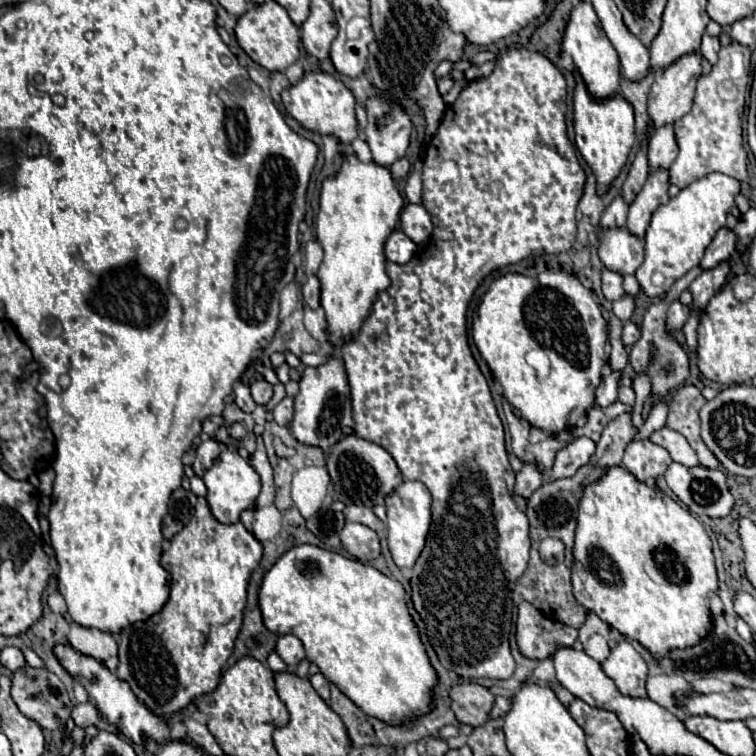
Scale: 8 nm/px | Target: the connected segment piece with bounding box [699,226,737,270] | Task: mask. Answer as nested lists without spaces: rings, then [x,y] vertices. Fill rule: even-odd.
[[[723,226],[723,228],[715,234],[713,242],[707,246],[705,256],[703,256],[703,260],[701,260],[699,266],[705,268],[705,270],[717,266],[719,262],[723,262],[723,260],[727,260],[727,258],[733,256],[735,246],[737,246],[737,236],[735,236],[735,232],[733,232],[731,228],[727,228],[727,226]]]

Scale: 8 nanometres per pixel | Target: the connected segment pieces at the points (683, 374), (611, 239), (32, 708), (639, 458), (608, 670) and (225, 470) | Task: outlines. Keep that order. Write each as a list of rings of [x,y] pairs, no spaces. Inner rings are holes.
[[[699,266],[691,268],[681,280],[677,280],[673,284],[673,288],[665,294],[665,298],[657,304],[651,304],[643,316],[643,324],[641,324],[641,338],[637,340],[637,344],[631,348],[629,352],[629,362],[635,370],[635,376],[639,374],[647,374],[649,380],[651,380],[651,396],[655,400],[663,400],[665,396],[669,396],[673,390],[677,390],[689,376],[689,358],[687,358],[687,352],[681,348],[681,344],[669,336],[667,332],[667,326],[665,326],[665,316],[667,316],[667,306],[669,302],[677,300],[679,294],[701,274],[703,270]]]
[[[601,228],[599,258],[619,274],[635,274],[643,264],[643,238],[631,234],[627,228]]]
[[[23,666],[23,668],[15,670],[11,676],[11,698],[17,704],[17,708],[25,716],[29,716],[29,720],[37,722],[41,728],[47,728],[47,730],[59,730],[61,726],[65,726],[65,722],[69,720],[71,710],[73,710],[73,704],[67,696],[63,682],[45,668]]]
[[[631,440],[623,454],[623,466],[637,478],[637,480],[651,480],[661,476],[667,466],[671,464],[669,452],[665,448],[653,444],[651,440]]]
[[[627,640],[619,642],[611,650],[609,658],[601,664],[601,668],[615,682],[615,686],[623,696],[631,696],[631,698],[647,696],[647,688],[645,688],[647,664]]]
[[[223,448],[219,458],[213,462],[213,468],[209,468],[209,472],[205,472],[203,476],[203,482],[209,490],[207,494],[207,502],[209,502],[209,508],[211,508],[211,514],[223,522],[223,524],[233,524],[239,520],[239,514],[245,510],[245,508],[251,508],[255,506],[255,500],[259,496],[259,490],[261,490],[261,480],[259,480],[259,474],[249,466],[247,460],[243,460],[239,456],[239,452],[233,452],[229,448]]]

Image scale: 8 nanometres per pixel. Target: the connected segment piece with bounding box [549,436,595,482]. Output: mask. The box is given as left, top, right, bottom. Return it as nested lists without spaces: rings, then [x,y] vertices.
[[[587,436],[571,440],[565,448],[561,448],[555,456],[555,464],[551,468],[549,480],[559,480],[565,476],[573,476],[581,466],[585,466],[595,452],[595,442]]]

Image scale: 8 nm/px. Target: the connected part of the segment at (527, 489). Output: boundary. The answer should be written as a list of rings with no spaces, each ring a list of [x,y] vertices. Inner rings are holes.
[[[523,462],[523,468],[517,472],[515,492],[529,498],[541,484],[543,484],[543,472],[537,468],[537,464],[535,462]]]

